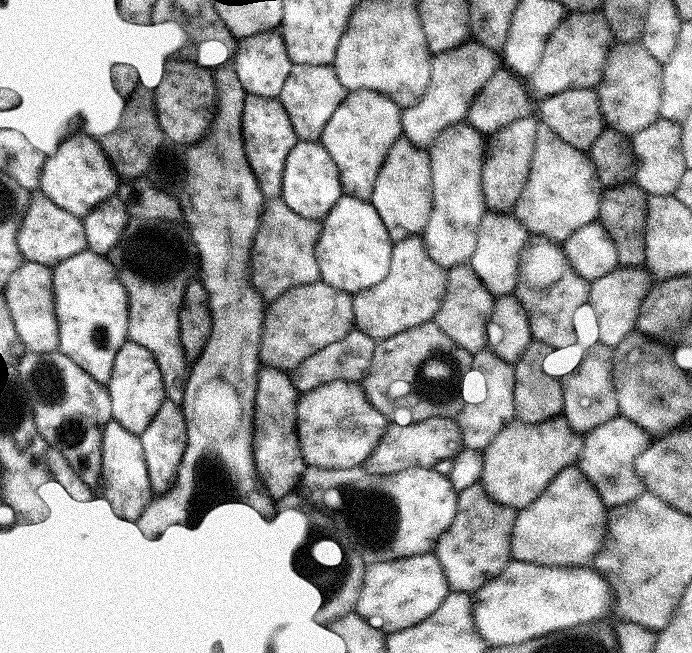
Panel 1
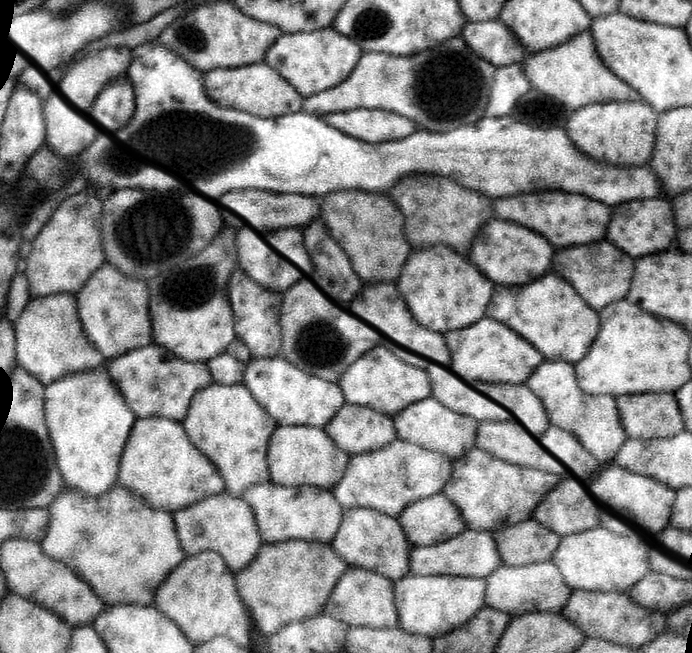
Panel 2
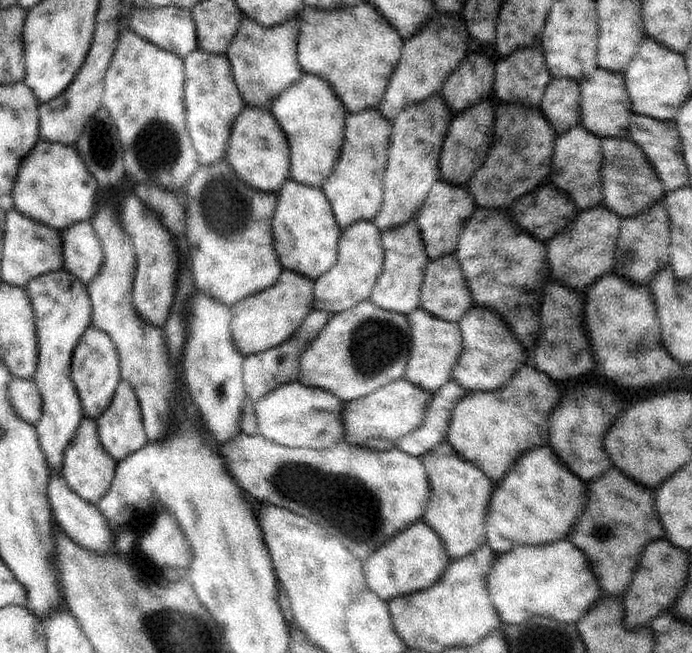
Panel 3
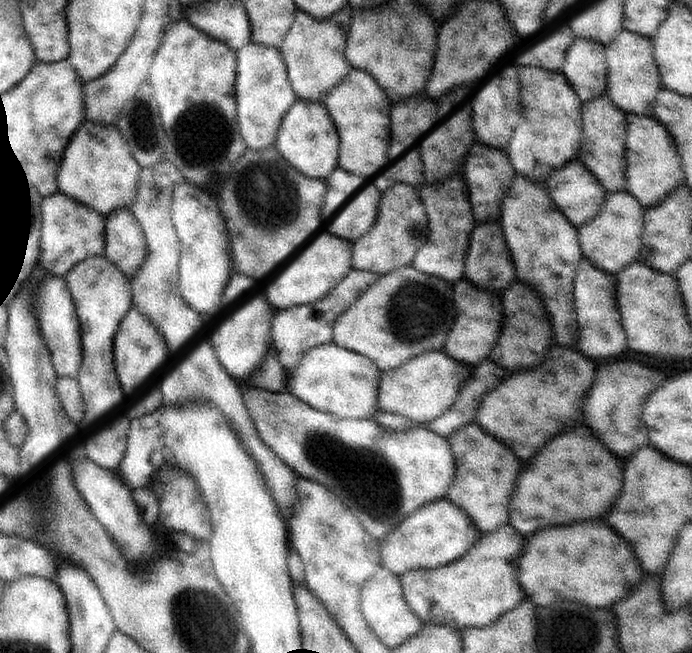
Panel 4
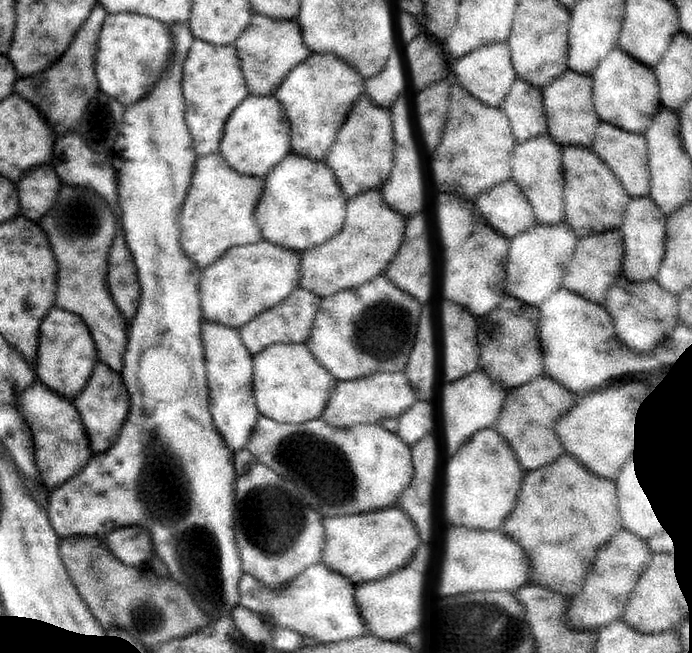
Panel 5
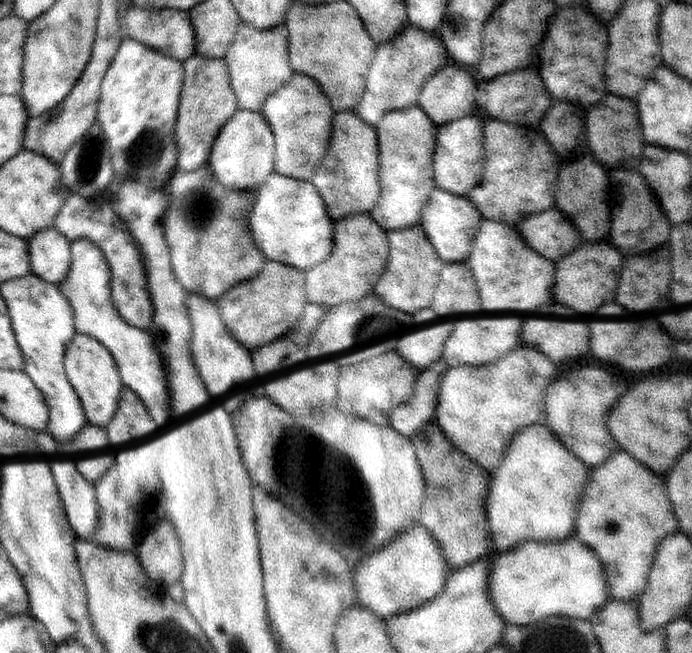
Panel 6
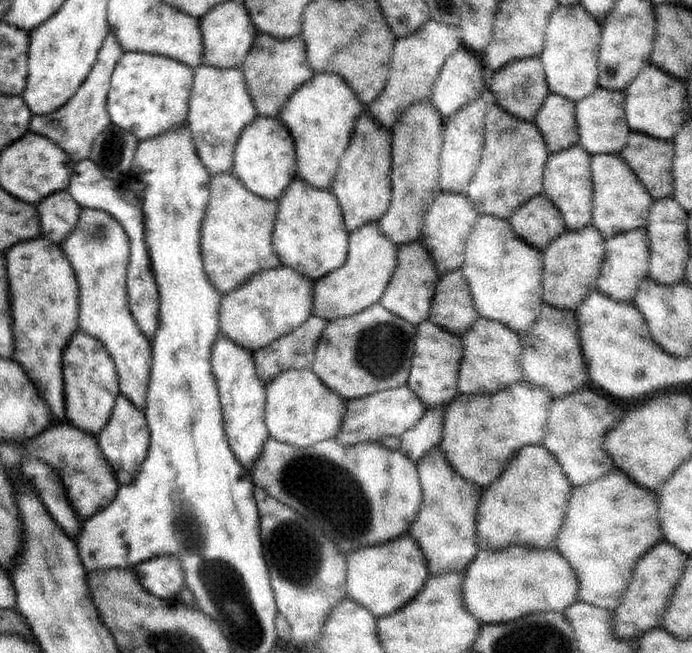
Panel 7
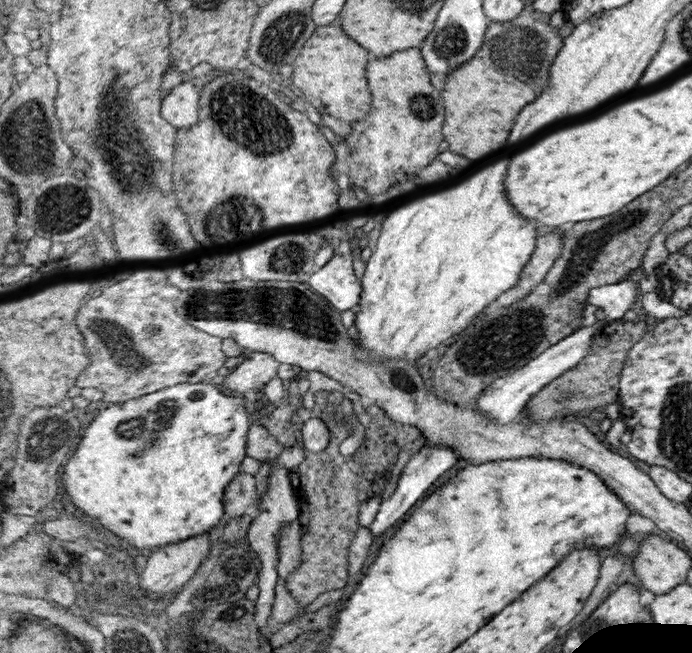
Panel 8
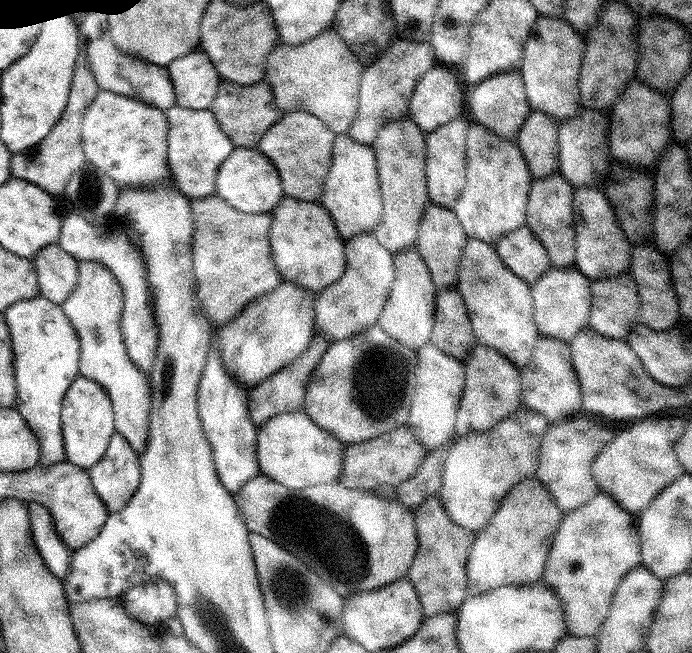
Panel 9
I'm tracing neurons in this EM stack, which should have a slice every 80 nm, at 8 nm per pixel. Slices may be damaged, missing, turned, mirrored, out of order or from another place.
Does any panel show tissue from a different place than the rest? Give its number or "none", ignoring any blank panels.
8

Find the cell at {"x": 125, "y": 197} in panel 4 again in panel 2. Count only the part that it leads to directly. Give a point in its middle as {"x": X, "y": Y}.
{"x": 542, "y": 16}

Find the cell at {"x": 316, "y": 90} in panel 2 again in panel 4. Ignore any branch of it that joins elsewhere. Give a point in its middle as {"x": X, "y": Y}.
{"x": 142, "y": 361}

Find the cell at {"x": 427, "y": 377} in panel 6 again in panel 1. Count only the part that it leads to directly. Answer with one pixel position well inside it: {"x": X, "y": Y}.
{"x": 468, "y": 465}

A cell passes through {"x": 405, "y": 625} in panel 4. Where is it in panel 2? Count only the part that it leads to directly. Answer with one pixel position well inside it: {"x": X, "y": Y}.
{"x": 68, "y": 250}

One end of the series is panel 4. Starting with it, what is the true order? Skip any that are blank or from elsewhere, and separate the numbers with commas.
4, 3, 6, 9, 7, 5, 1, 2

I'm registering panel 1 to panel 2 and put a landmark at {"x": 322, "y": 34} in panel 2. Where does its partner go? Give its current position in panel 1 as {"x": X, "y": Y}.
{"x": 114, "y": 383}

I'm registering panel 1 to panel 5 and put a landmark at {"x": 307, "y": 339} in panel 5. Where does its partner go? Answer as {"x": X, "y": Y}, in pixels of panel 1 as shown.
{"x": 362, "y": 381}

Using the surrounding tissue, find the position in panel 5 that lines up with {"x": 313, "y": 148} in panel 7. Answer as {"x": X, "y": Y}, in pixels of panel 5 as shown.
{"x": 307, "y": 122}

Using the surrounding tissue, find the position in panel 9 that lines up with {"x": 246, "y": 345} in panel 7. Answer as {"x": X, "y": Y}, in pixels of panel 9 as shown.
{"x": 239, "y": 384}

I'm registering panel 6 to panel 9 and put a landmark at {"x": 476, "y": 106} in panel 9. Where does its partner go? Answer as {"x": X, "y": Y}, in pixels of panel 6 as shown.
{"x": 491, "y": 105}

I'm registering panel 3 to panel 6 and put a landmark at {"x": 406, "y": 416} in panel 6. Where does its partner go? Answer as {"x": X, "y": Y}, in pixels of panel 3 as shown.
{"x": 418, "y": 440}

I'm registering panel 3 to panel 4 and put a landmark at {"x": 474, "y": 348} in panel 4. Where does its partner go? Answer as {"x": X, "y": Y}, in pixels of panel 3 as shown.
{"x": 435, "y": 368}

